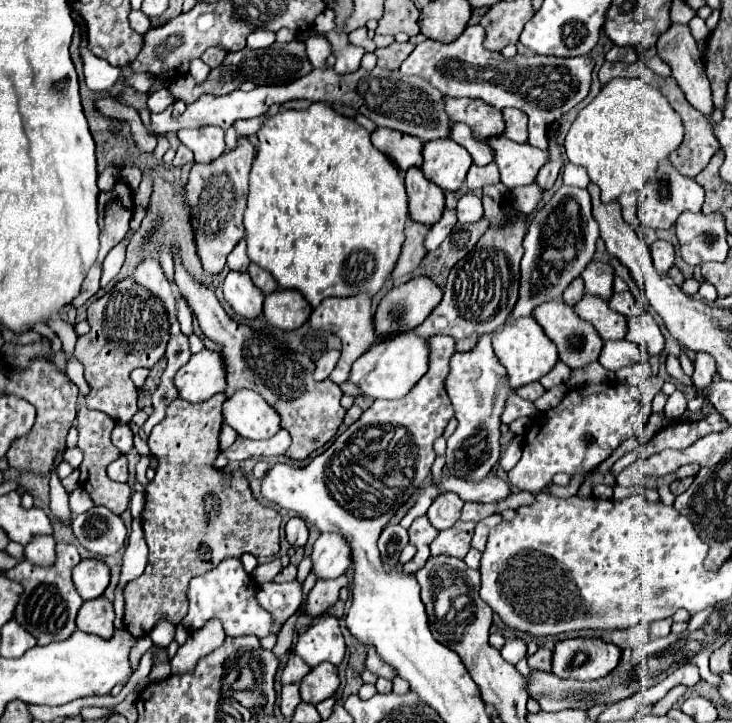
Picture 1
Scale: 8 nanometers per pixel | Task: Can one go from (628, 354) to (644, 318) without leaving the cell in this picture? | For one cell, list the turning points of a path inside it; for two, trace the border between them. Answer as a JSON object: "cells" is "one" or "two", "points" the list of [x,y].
{"cells":"two","points":[[625,338],[632,344],[638,345],[648,355],[649,358]]}

